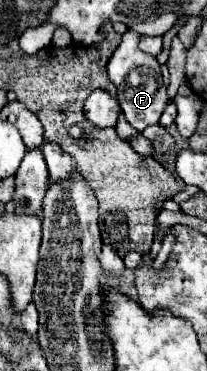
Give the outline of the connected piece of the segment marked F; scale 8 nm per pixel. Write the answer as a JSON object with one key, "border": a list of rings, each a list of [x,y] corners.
{"border":[[[128,30],[122,36],[120,46],[114,50],[112,58],[108,60],[108,76],[118,88],[116,98],[122,106],[122,112],[124,112],[126,120],[136,130],[144,130],[152,124],[158,124],[158,118],[164,112],[164,106],[168,104],[168,96],[166,96],[166,86],[162,82],[158,60],[154,56],[142,52],[138,48],[138,40],[140,40],[140,34],[134,32],[134,30]]]}

